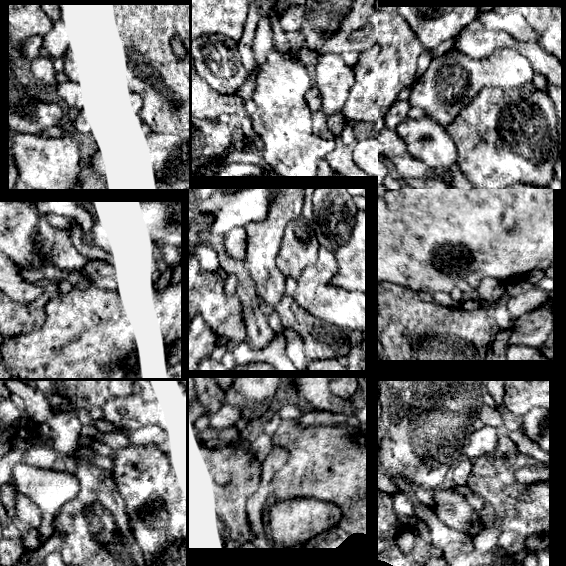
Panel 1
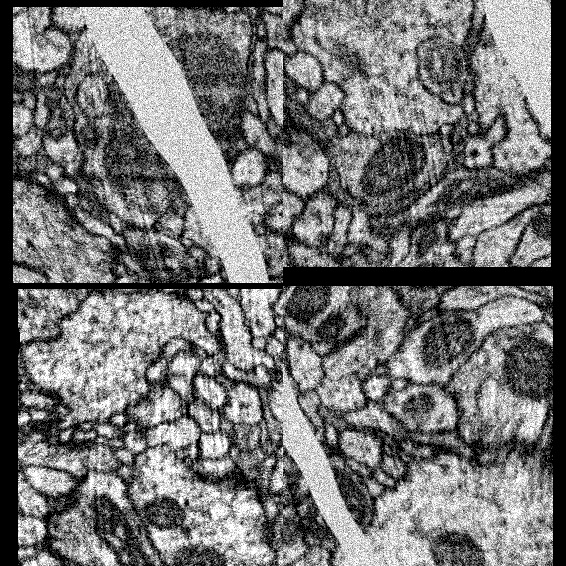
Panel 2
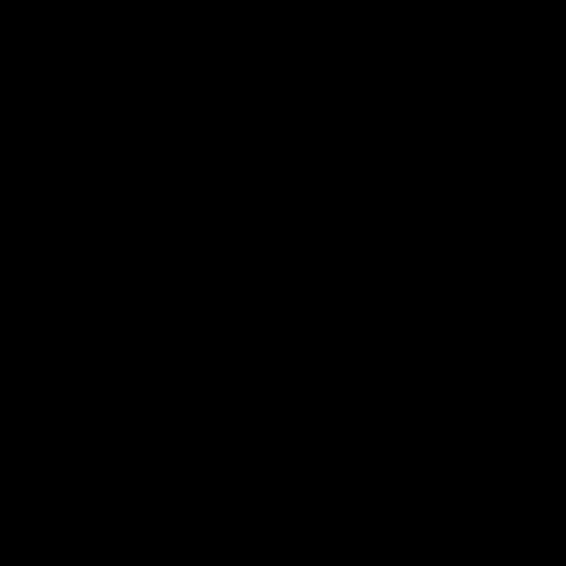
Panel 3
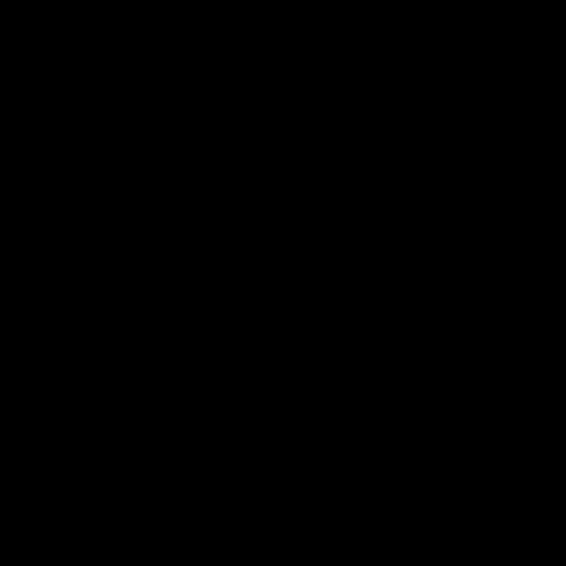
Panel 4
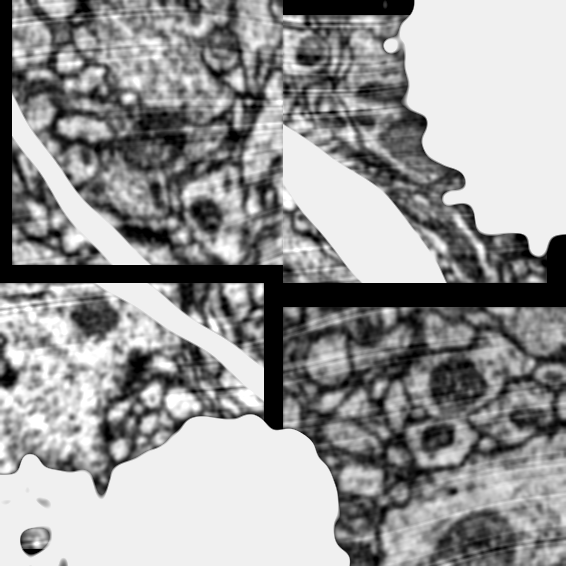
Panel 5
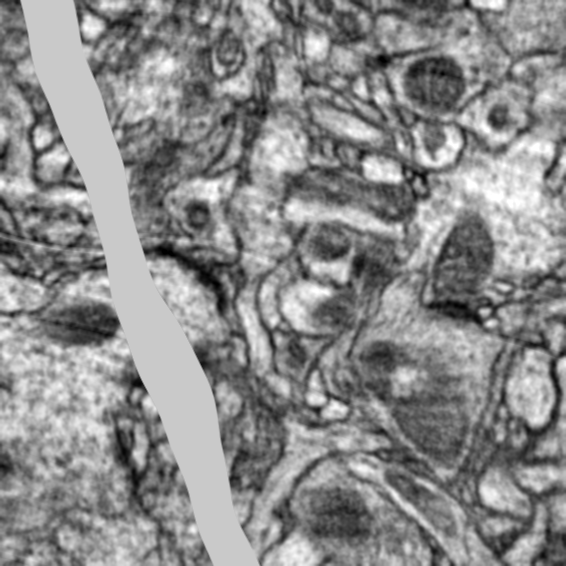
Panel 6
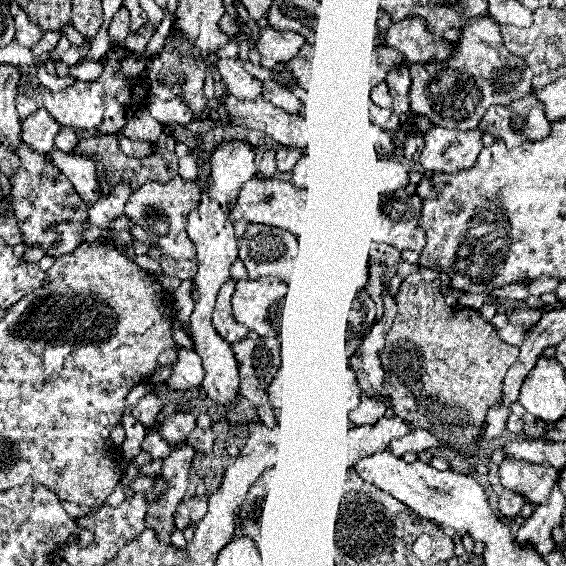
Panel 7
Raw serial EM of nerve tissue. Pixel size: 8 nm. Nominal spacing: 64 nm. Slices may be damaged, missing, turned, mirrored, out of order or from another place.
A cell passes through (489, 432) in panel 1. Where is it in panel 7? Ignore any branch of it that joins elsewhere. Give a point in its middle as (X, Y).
(535, 483)

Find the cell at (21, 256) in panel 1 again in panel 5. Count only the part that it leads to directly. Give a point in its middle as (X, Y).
(37, 112)

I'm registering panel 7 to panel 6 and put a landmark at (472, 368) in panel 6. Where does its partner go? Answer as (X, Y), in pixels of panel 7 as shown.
(490, 372)

